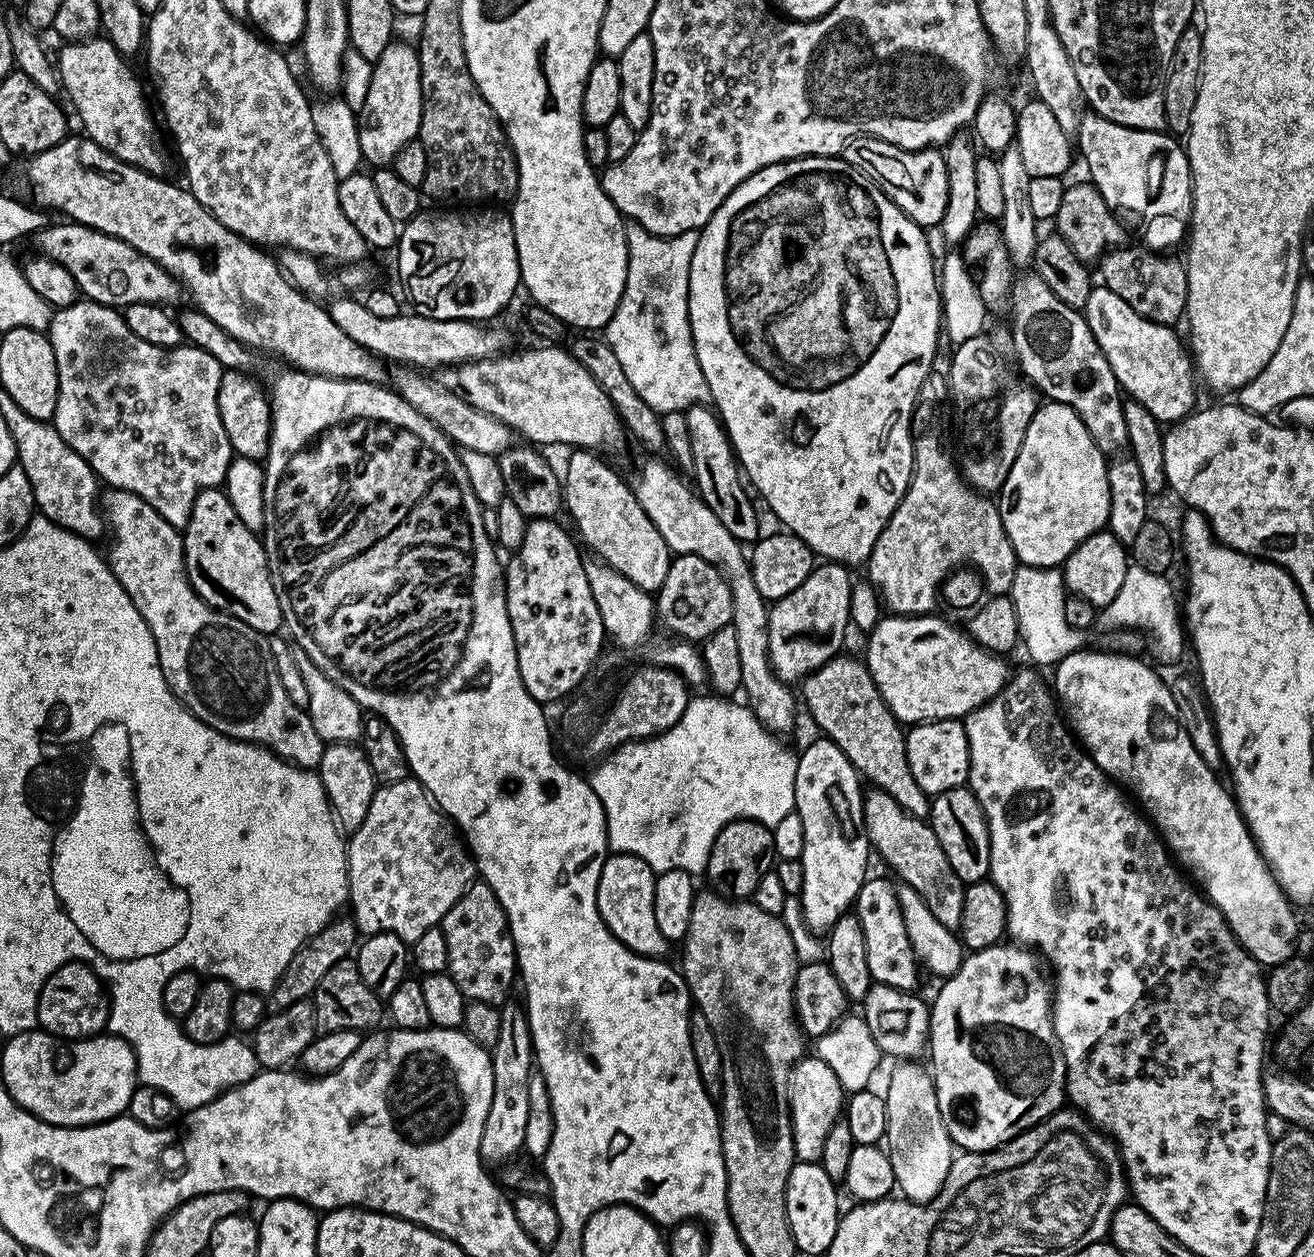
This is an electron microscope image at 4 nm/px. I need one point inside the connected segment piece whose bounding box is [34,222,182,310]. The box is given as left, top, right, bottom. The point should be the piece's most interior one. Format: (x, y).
(108, 271)

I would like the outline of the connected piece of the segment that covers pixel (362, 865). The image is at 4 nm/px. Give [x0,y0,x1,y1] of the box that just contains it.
[346,778,474,945]

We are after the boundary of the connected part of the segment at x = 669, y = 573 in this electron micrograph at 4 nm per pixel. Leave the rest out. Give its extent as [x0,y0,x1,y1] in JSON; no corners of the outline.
[655,554,732,642]

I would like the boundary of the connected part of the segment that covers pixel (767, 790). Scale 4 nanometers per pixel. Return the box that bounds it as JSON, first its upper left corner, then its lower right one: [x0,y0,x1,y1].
[590,694,797,874]

